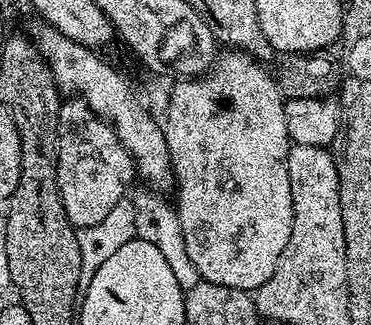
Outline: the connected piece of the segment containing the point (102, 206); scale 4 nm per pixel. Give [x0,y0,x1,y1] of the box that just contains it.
[57,98,135,229]

